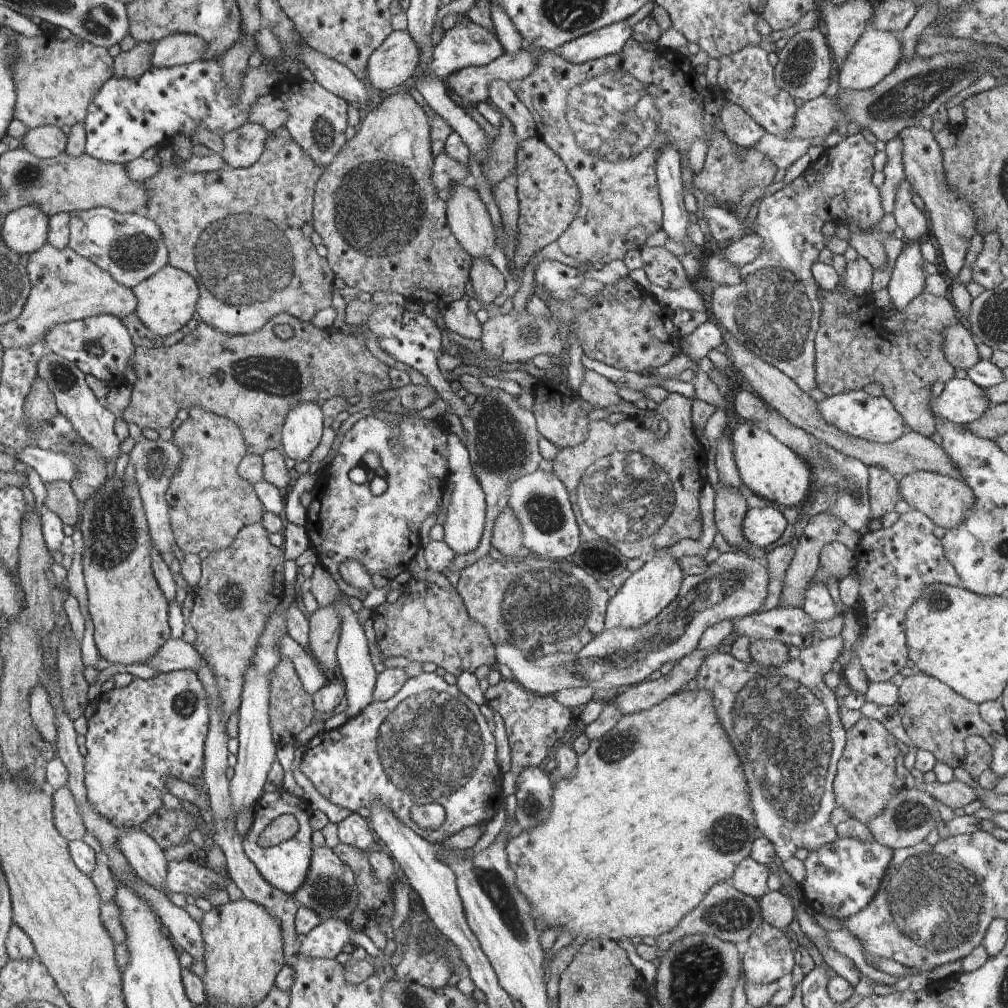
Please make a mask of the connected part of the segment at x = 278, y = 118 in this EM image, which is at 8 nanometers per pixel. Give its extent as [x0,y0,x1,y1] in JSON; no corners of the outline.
[248,92,288,133]

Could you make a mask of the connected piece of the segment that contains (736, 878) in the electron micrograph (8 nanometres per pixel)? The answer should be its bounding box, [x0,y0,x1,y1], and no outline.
[730,856,770,898]

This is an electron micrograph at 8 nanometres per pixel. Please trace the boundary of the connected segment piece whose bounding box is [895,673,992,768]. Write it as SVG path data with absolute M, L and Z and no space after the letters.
M920 673L904 678L898 687L899 698L895 705L902 717L902 724L916 749L931 752L940 762L956 768L964 760L964 740L970 736L984 739L992 734L990 726L980 718L979 705L957 694L950 686L932 676Z

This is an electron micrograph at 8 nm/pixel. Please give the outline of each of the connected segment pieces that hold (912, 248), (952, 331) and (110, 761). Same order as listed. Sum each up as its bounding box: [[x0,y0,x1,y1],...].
[[888,243,928,312],[942,323,980,370],[84,670,211,827]]

